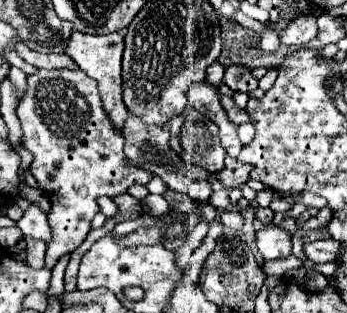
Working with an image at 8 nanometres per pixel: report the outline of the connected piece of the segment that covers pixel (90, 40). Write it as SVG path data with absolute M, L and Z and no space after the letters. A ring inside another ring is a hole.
M73 31L71 41L65 51L77 65L83 69L89 77L93 77L99 83L99 95L103 101L105 113L111 117L111 123L115 131L123 131L125 119L127 119L127 109L121 99L121 55L123 55L123 37L119 33L111 35L85 35L79 31Z

